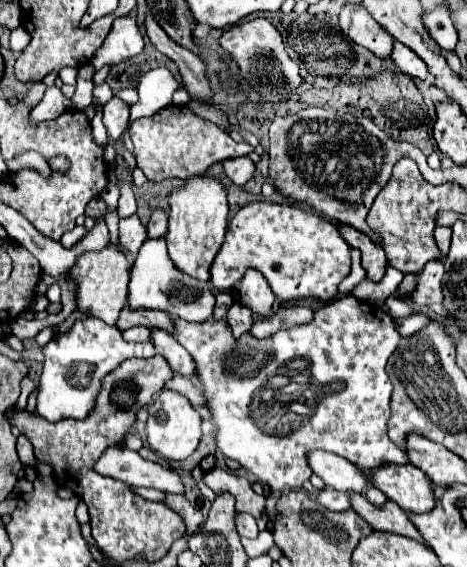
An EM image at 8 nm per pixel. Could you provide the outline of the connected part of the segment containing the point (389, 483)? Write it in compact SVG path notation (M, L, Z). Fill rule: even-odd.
M384 464L370 470L368 480L408 512L420 514L434 508L434 494L430 492L432 482L412 464Z

